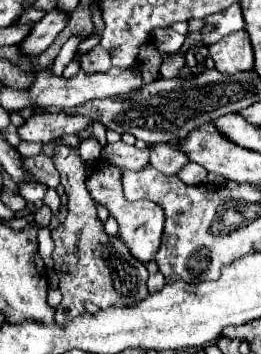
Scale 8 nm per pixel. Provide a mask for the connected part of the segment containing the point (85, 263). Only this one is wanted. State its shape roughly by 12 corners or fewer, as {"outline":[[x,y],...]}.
{"outline":[[52,157],[68,193],[52,229],[56,323],[148,297],[148,271],[104,231],[86,163]]}

